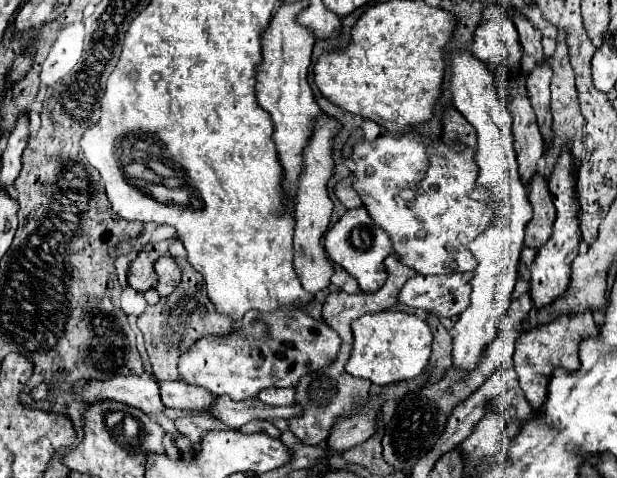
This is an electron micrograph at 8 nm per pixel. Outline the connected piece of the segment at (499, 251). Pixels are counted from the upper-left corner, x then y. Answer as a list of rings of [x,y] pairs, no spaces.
[[[452,51],[448,55],[448,67],[452,71],[450,75],[450,93],[452,93],[452,103],[454,107],[468,119],[468,123],[476,129],[478,133],[478,145],[476,145],[476,165],[480,167],[480,175],[478,175],[478,185],[480,189],[474,191],[476,199],[492,199],[496,211],[498,211],[498,219],[482,233],[478,235],[474,241],[468,243],[468,249],[472,251],[472,255],[478,261],[478,267],[474,271],[474,279],[472,279],[472,295],[470,295],[470,307],[460,315],[460,319],[454,325],[454,341],[452,341],[452,367],[460,369],[460,371],[474,371],[482,359],[482,353],[486,349],[486,345],[496,337],[498,333],[498,323],[502,319],[502,315],[506,313],[508,305],[510,305],[510,295],[512,289],[516,285],[518,279],[518,259],[520,259],[520,251],[524,247],[524,229],[526,223],[530,221],[532,215],[532,207],[528,203],[526,197],[526,187],[522,183],[522,177],[518,173],[518,163],[516,163],[516,153],[514,153],[514,139],[512,139],[512,119],[510,113],[502,107],[502,101],[498,97],[498,91],[494,87],[494,77],[488,71],[486,63],[476,59],[470,51]]]

